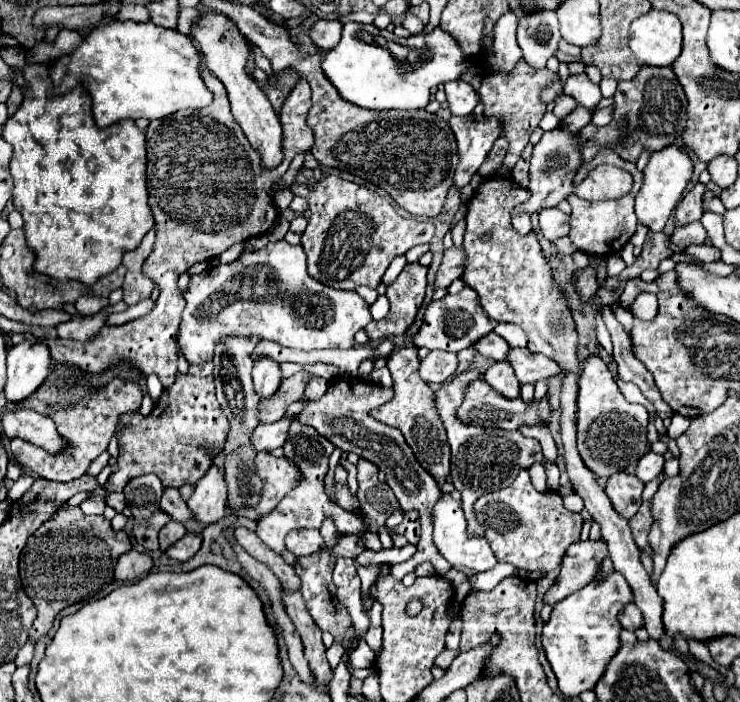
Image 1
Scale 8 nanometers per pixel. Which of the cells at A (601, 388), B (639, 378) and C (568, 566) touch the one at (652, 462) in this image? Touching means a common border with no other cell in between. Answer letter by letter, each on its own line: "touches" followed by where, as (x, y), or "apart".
A: touches (638, 461)
B: apart
C: apart

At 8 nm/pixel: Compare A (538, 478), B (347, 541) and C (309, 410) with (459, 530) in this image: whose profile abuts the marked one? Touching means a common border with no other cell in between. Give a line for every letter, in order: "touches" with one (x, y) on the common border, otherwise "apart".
A: apart
B: apart
C: touches (432, 534)

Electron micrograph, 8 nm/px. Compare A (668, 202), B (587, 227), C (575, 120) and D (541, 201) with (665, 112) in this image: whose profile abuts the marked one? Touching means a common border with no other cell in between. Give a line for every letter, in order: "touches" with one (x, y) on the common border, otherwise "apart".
A: touches (665, 145)
B: touches (614, 153)
C: touches (584, 126)
D: touches (580, 148)

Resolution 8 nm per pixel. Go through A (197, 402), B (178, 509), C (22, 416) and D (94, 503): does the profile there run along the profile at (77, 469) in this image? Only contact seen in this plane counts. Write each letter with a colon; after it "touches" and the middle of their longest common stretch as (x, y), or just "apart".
A: touches (121, 415)
B: apart
C: touches (41, 447)
D: apart

